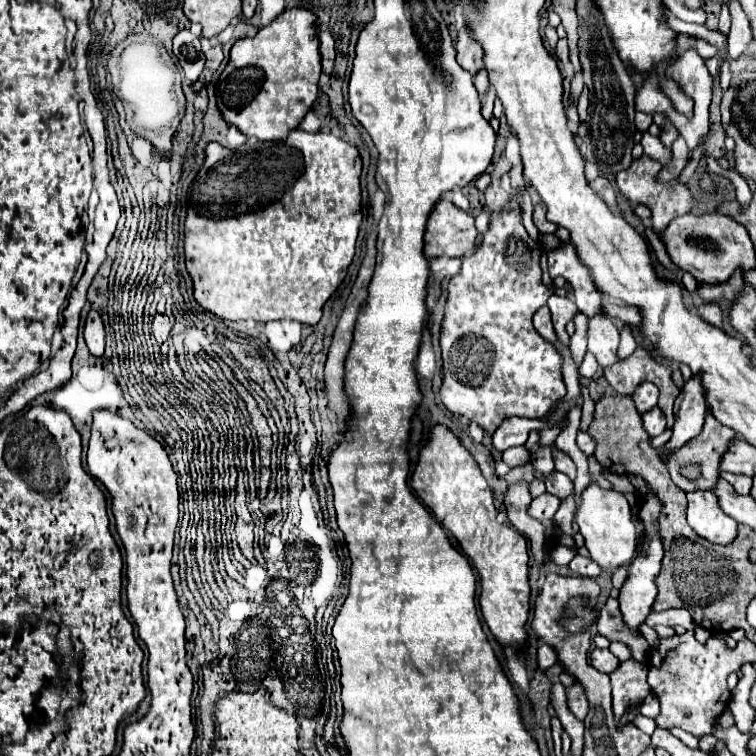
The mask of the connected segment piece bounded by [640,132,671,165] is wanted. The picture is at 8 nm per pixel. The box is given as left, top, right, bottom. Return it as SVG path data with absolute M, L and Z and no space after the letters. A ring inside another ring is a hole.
M643 132L640 144L645 155L652 157L662 165L670 162L671 149L664 147L658 137L652 136L649 132Z

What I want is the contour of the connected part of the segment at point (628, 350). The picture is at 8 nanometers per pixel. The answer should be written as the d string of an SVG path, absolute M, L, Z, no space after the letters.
M628 325L620 331L620 347L618 347L618 359L626 359L636 351L636 341L632 337L632 331Z

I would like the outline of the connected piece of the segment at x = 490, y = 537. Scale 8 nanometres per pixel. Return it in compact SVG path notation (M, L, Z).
M432 425L430 427L430 437L426 445L420 449L418 463L414 467L414 473L410 477L410 485L414 493L420 497L420 501L434 513L436 521L458 541L462 553L472 561L474 569L480 575L480 609L486 625L490 627L492 635L500 639L502 645L508 647L522 647L526 639L526 629L524 623L528 619L528 597L530 597L530 587L528 587L528 549L526 549L526 539L514 529L514 527L504 527L496 521L496 507L494 507L494 497L492 491L486 485L486 479L474 461L474 457L460 445L458 437L446 427L446 425Z

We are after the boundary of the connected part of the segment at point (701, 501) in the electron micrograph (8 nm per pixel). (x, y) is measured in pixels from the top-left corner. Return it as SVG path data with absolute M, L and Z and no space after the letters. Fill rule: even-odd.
M712 491L688 493L688 525L710 543L728 545L736 537L738 523L720 507Z

